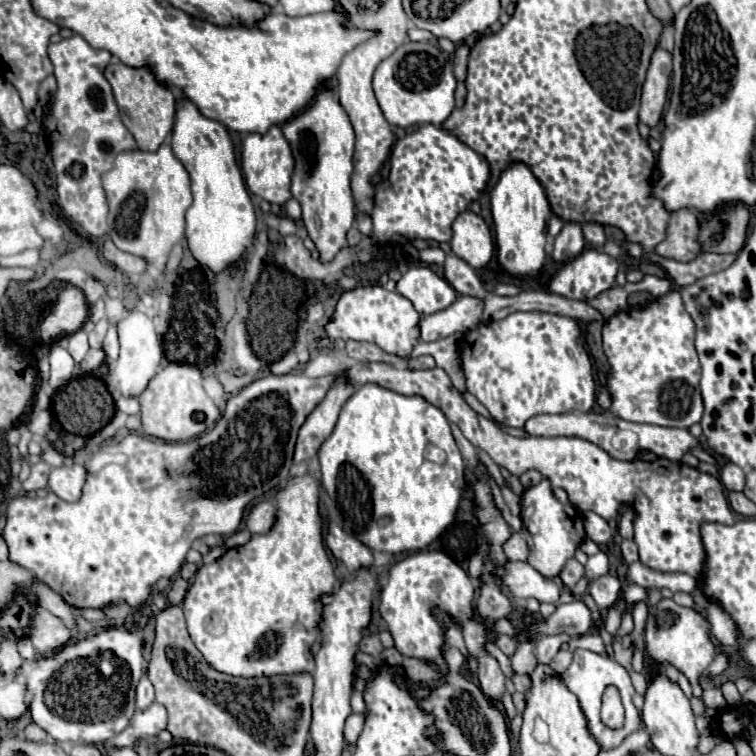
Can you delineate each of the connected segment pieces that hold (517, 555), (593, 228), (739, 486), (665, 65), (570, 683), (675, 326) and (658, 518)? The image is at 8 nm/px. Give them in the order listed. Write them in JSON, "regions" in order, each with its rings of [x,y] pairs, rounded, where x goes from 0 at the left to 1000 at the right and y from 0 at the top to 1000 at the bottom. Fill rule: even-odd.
{"regions":[[[[679,705],[679,710],[668,718],[668,734],[676,742],[697,742],[700,737],[700,724],[697,724],[697,713],[694,705]]],[[[771,295],[771,311],[774,311],[774,319],[787,329],[795,329],[800,321],[800,306],[798,306],[798,298],[792,295]]],[[[959,612],[954,618],[954,639],[959,642],[962,649],[983,649],[983,644],[985,644],[983,620],[970,615],[970,612]]],[[[866,65],[864,75],[861,75],[858,94],[856,94],[856,104],[851,112],[848,147],[845,147],[845,160],[861,171],[869,168],[869,163],[874,160],[877,142],[882,134],[888,94],[890,94],[888,73],[877,65]]],[[[761,858],[758,864],[758,877],[753,880],[753,885],[742,893],[750,911],[758,914],[763,919],[763,925],[769,927],[769,938],[779,954],[779,964],[784,970],[784,975],[790,975],[795,991],[813,991],[821,985],[821,980],[837,970],[837,967],[845,967],[851,959],[848,959],[848,946],[845,940],[840,938],[837,933],[837,919],[840,919],[840,911],[835,906],[835,896],[832,890],[827,888],[827,882],[821,882],[813,872],[803,869],[803,866],[790,866],[784,861],[774,861],[774,858]],[[803,906],[813,906],[821,917],[821,927],[824,927],[824,935],[827,935],[827,959],[821,964],[806,964],[795,956],[795,948],[792,948],[792,940],[795,940],[795,922],[803,911]]],[[[896,382],[853,406],[829,406],[798,430],[798,464],[808,480],[803,512],[811,522],[808,546],[837,560],[911,567],[927,557],[925,517],[927,480],[917,462],[919,430],[903,406]]],[[[472,480],[462,485],[459,499],[470,509],[480,507],[499,507],[504,512],[512,512],[517,517],[525,517],[530,522],[557,522],[562,525],[570,536],[581,538],[594,557],[607,562],[612,575],[636,597],[642,597],[660,618],[668,618],[679,628],[689,628],[700,620],[710,620],[716,628],[726,631],[731,636],[731,644],[745,644],[753,652],[753,663],[769,673],[769,676],[787,676],[798,687],[806,689],[817,683],[817,675],[824,665],[835,668],[843,679],[840,684],[840,718],[845,724],[845,739],[851,747],[866,753],[866,755],[898,755],[909,758],[914,763],[922,763],[927,758],[927,742],[933,739],[933,729],[927,726],[927,710],[925,710],[925,694],[927,689],[954,689],[967,694],[972,689],[962,657],[956,652],[956,642],[935,626],[922,623],[919,618],[903,615],[903,612],[885,612],[880,607],[866,607],[866,610],[816,610],[806,604],[795,591],[766,581],[766,578],[679,578],[663,570],[649,554],[636,552],[628,546],[612,528],[612,522],[599,512],[594,496],[583,485],[573,488],[538,488],[538,485],[522,485],[515,480]]]]}

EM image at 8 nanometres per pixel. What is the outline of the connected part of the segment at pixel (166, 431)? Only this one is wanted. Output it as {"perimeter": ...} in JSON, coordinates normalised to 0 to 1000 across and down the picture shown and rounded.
{"perimeter":[[[224,480],[197,504],[184,530],[189,549],[189,570],[200,578],[210,578],[218,583],[250,583],[263,573],[279,567],[292,552],[291,542],[269,512],[266,491],[255,483]]]}

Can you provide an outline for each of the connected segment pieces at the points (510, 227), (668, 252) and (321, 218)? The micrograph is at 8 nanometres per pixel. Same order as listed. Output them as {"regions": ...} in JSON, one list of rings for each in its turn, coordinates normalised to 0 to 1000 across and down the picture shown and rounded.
{"regions":[[[[681,213],[663,226],[660,239],[649,253],[649,282],[655,295],[657,343],[663,353],[684,366],[710,364],[721,348],[724,292],[731,282],[718,245],[694,216]]],[[[917,276],[890,279],[882,300],[882,316],[869,324],[869,335],[893,345],[917,345],[922,340],[922,319],[917,319],[922,292],[925,290]]],[[[427,115],[419,120],[414,136],[401,149],[374,163],[372,173],[390,210],[385,255],[401,274],[401,295],[425,335],[425,345],[438,345],[448,329],[459,325],[459,306],[464,303],[471,284],[464,253],[470,194],[467,165],[443,120]]]]}

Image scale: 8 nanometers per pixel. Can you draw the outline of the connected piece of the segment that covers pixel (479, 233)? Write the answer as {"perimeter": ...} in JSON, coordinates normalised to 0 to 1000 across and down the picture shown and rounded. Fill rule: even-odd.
{"perimeter":[[[615,279],[602,290],[597,332],[626,356],[639,356],[647,351],[655,335],[655,321],[647,300],[634,284]]]}

